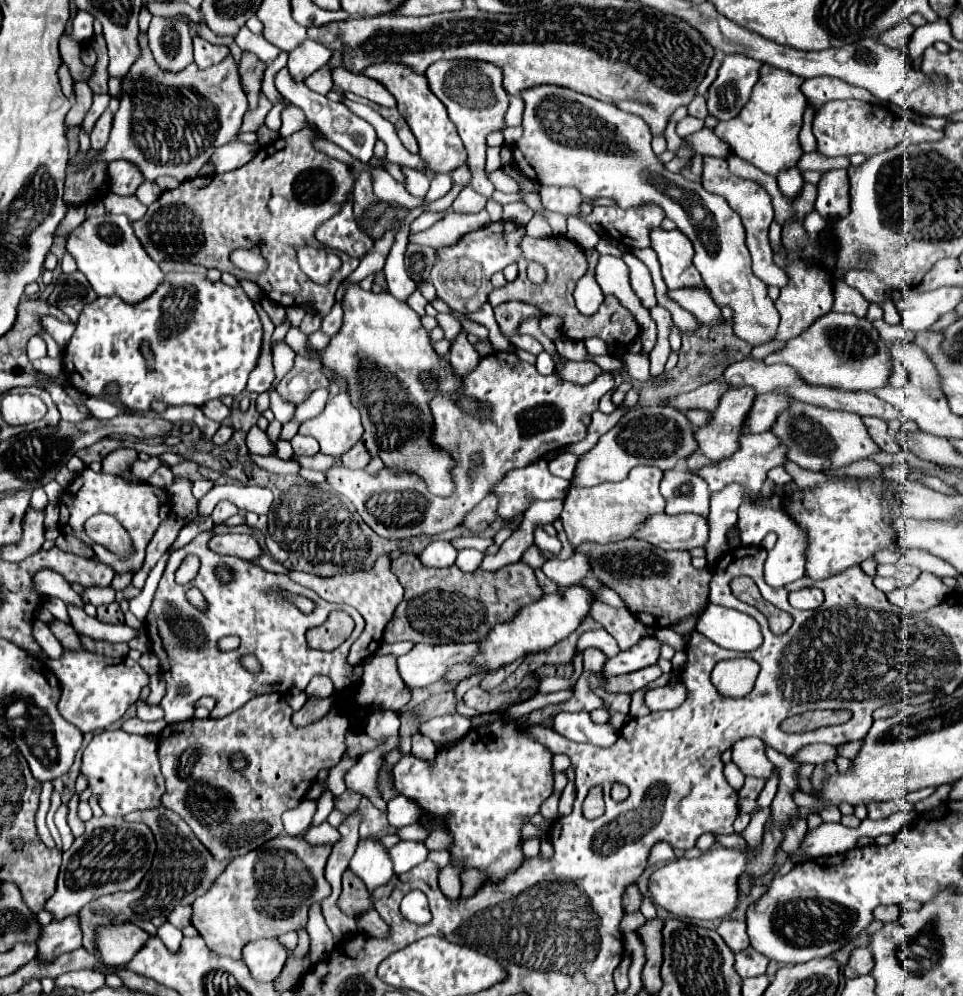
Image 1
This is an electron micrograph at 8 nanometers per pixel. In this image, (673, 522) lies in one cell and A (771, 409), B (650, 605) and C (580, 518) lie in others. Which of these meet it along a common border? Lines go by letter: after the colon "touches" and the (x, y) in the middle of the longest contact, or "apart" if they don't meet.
A: apart
B: touches (658, 546)
C: touches (642, 521)

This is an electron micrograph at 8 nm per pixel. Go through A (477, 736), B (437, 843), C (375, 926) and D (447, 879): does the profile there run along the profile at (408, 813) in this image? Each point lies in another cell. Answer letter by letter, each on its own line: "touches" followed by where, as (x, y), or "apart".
A: touches (415, 802)
B: apart
C: apart
D: apart

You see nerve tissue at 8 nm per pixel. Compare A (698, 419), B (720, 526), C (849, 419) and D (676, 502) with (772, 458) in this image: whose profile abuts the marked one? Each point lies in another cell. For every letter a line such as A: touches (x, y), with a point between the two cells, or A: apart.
A: apart
B: touches (731, 483)
C: touches (781, 442)
D: touches (704, 481)

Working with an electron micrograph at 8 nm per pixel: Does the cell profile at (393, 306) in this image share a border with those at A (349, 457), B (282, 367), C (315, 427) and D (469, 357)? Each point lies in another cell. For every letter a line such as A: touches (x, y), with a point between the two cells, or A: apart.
A: touches (366, 448)
B: touches (290, 346)
C: touches (360, 414)
D: touches (451, 367)

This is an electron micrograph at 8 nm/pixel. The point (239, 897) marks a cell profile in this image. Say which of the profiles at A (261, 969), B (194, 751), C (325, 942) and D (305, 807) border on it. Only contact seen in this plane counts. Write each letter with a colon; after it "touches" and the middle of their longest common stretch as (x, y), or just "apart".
A: touches (256, 939)
B: touches (256, 848)
C: touches (308, 913)
D: touches (291, 835)

